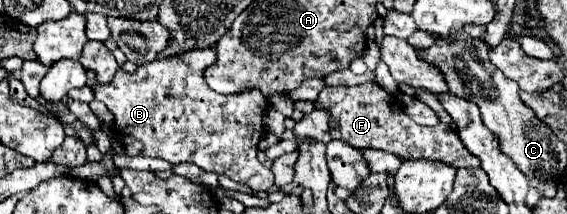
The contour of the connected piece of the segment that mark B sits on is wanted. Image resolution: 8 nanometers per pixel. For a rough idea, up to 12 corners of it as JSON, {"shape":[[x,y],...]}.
{"shape":[[215,49],[95,85],[141,155],[253,191],[267,97],[215,93]]}

